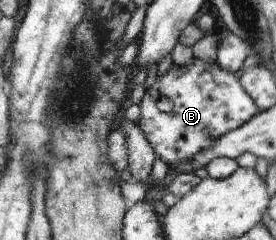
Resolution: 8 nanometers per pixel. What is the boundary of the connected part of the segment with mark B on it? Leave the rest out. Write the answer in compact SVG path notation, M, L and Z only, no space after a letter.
M193 58L188 64L182 66L173 63L164 74L158 74L156 82L145 90L138 106L141 116L137 123L144 131L153 151L167 163L169 168L175 169L182 162L191 161L199 153L211 148L213 142L240 128L259 112L256 102L232 71L221 69L216 62L206 63L199 58Z

